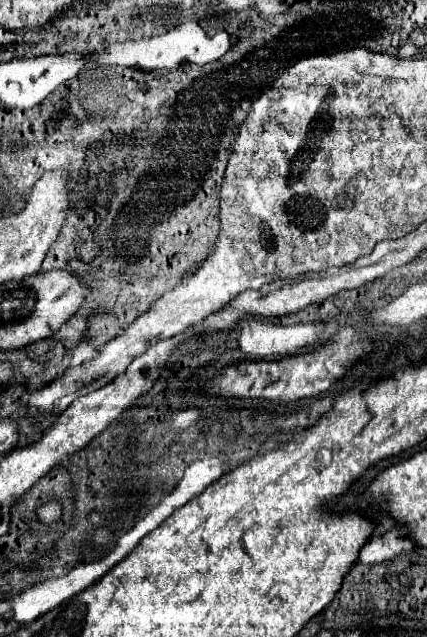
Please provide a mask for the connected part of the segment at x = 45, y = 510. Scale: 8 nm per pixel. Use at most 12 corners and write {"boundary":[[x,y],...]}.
{"boundary":[[55,501],[39,509],[45,523],[53,523],[61,517],[61,505]]}

